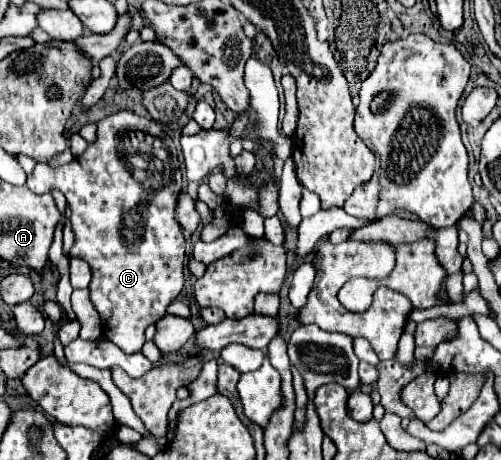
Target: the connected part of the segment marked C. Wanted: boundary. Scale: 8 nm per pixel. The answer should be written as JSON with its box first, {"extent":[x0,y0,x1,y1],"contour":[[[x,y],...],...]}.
{"extent":[26,112,184,354],"contour":[[[116,112],[98,122],[98,138],[86,152],[70,162],[52,169],[47,163],[36,164],[26,186],[36,194],[60,190],[72,208],[72,228],[76,244],[72,256],[90,264],[92,282],[90,298],[102,318],[102,334],[124,352],[132,354],[142,348],[144,330],[166,314],[168,304],[184,286],[184,236],[174,220],[176,198],[182,190],[178,152],[172,138],[154,122],[132,112]]]}

